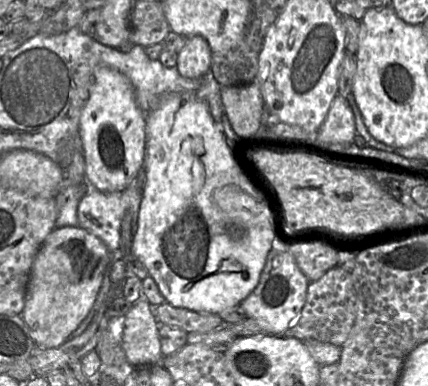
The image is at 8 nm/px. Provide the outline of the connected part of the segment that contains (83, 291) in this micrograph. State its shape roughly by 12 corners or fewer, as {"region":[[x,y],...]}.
{"region":[[79,226],[49,233],[21,313],[57,348],[92,309],[113,254]]}

